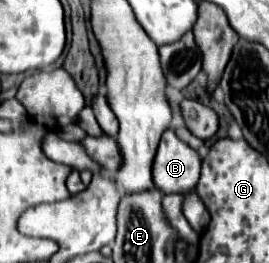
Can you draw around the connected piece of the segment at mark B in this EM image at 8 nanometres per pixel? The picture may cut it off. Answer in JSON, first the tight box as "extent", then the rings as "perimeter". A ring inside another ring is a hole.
{"extent":[153,128,201,194],"perimeter":[[[173,128],[163,132],[153,162],[153,182],[163,194],[193,192],[199,182],[201,158],[193,148],[181,142]]]}

